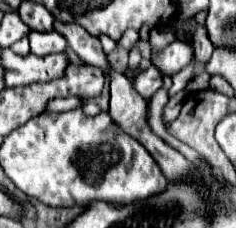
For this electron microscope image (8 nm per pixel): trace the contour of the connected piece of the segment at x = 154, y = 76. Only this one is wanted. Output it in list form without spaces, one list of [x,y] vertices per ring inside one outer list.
[[[150,65],[148,69],[144,69],[136,75],[134,87],[146,101],[150,101],[150,97],[162,87],[162,73],[154,65]]]

